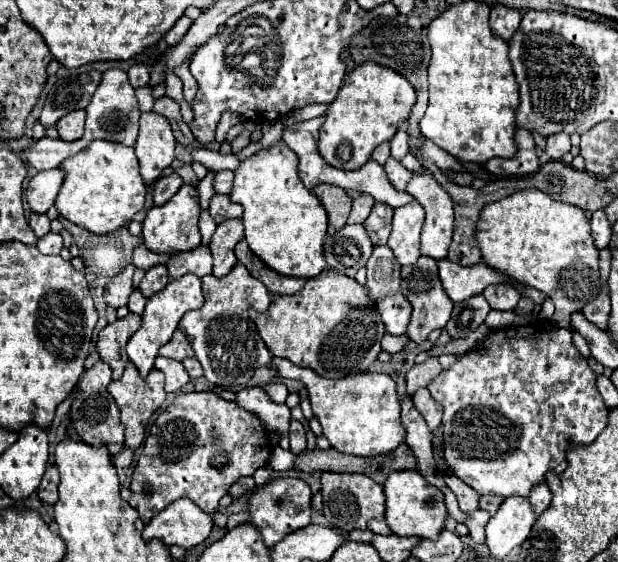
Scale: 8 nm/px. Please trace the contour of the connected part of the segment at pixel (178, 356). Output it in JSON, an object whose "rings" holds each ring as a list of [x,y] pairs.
{"rings":[[[176,330],[174,336],[172,336],[172,340],[168,344],[164,344],[158,354],[166,356],[166,358],[174,358],[174,360],[184,360],[184,358],[194,356],[194,350],[192,350],[188,338],[184,336],[184,332]]]}

